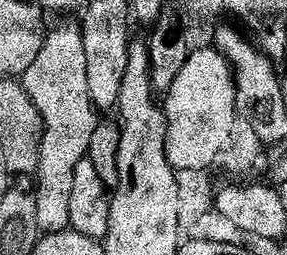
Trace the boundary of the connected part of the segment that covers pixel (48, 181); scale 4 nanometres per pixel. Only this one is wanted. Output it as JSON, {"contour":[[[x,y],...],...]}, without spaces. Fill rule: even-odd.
{"contour":[[[79,24],[53,28],[45,46],[29,70],[22,76],[29,93],[44,120],[41,143],[40,189],[35,190],[38,203],[38,227],[41,234],[65,232],[70,226],[70,191],[74,191],[74,171],[88,157],[91,137],[98,124],[98,113],[92,104],[86,83],[86,47]]]}

